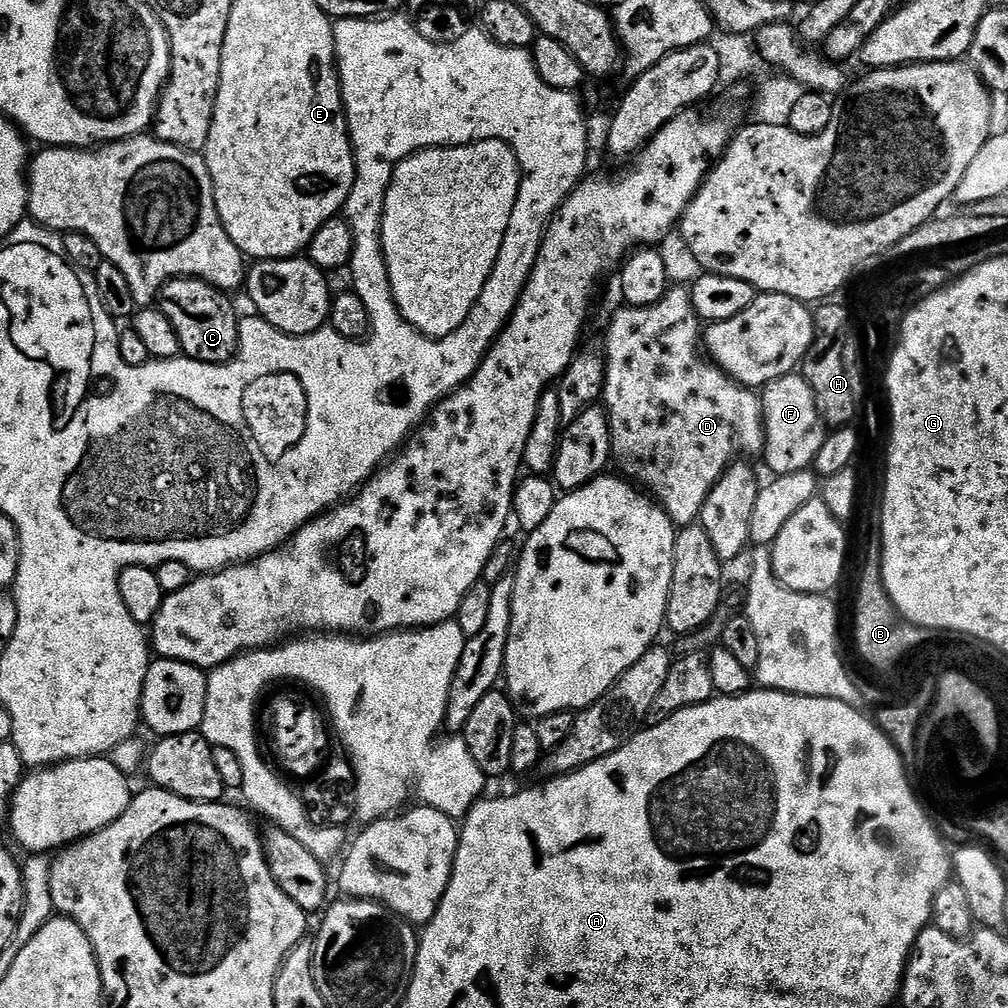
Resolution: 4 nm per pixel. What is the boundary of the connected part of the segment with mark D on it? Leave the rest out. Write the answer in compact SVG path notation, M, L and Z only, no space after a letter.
M669 287L668 293L654 306L645 308L630 308L620 306L620 309L612 316L608 324L608 344L606 343L606 382L604 383L604 395L602 407L608 414L608 425L610 426L610 438L612 439L611 463L617 464L629 481L635 482L641 489L647 490L654 497L655 503L664 509L665 514L671 518L673 524L683 526L685 524L697 523L700 519L700 511L710 494L710 490L722 478L722 474L734 463L737 458L745 452L748 456L759 457L764 450L764 410L762 400L753 389L746 388L731 380L720 367L706 358L702 351L702 321L697 316L692 305L692 293L687 287Z

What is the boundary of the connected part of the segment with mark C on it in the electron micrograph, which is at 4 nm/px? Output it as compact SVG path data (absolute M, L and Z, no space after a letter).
M177 276L175 280L167 280L160 287L158 297L158 307L166 318L170 318L170 326L174 326L174 331L180 339L181 353L189 360L206 362L207 364L229 364L240 351L240 320L236 312L232 309L233 297L227 292L220 292L210 282L197 280L194 276Z

